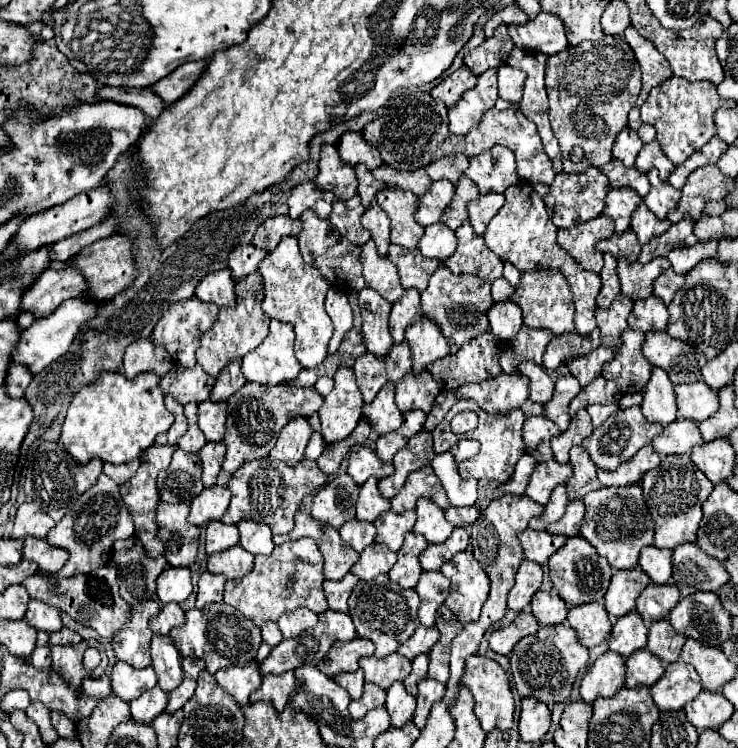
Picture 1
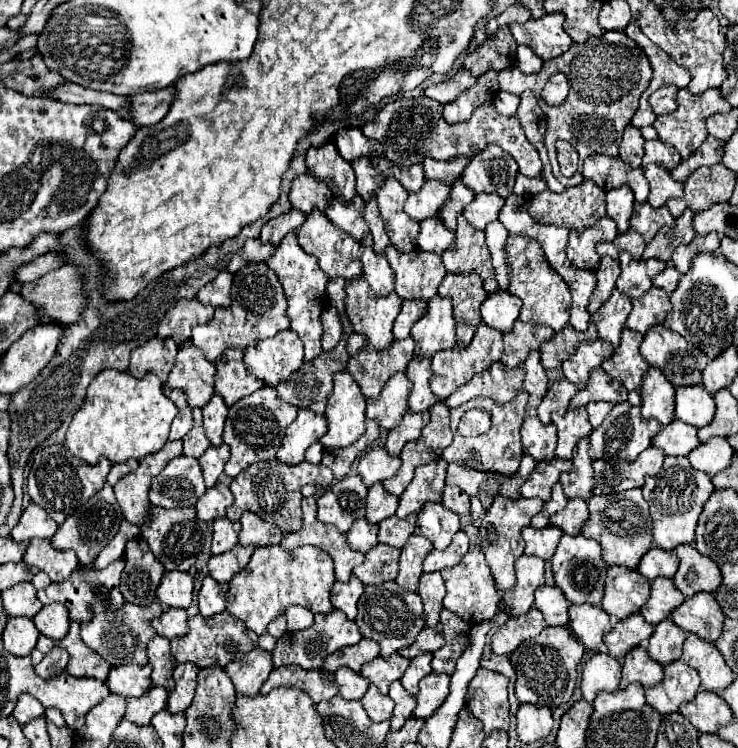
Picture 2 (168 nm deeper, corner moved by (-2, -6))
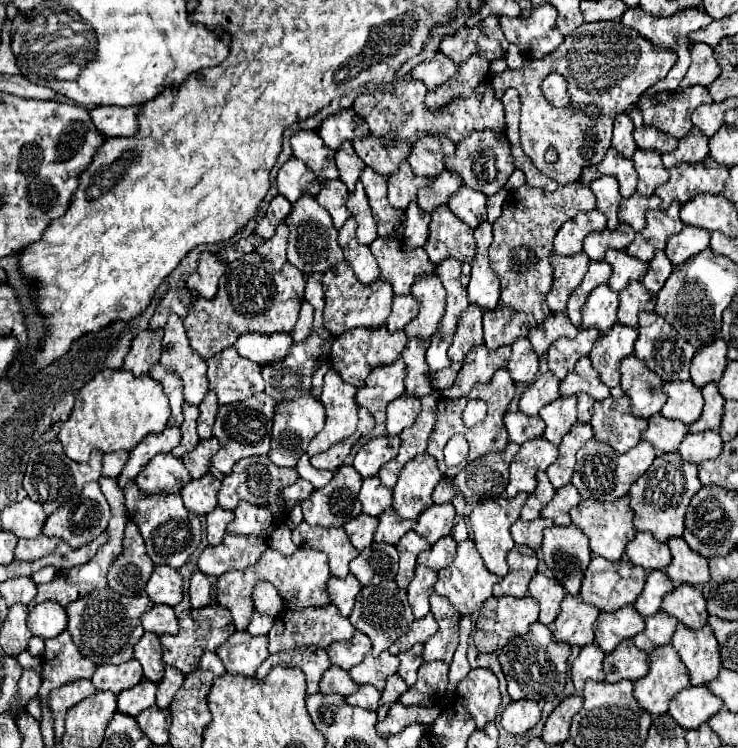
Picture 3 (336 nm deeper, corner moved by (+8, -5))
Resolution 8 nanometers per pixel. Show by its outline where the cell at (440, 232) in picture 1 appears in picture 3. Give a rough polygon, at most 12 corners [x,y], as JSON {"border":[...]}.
{"border":[[416,201],[406,209],[404,243],[424,247],[430,215]]}

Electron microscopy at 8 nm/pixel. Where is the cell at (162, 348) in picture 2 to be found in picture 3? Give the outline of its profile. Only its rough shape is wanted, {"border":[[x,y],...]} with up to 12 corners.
{"border":[[146,329],[132,341],[124,369],[136,375],[160,359],[162,329]]}

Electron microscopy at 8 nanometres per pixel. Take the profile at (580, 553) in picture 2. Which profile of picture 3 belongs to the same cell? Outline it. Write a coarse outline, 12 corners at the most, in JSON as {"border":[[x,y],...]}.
{"border":[[572,523],[544,529],[552,577],[578,595],[590,563],[588,539]]}

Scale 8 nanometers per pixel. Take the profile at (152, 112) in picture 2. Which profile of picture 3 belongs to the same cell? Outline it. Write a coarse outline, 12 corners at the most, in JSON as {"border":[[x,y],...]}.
{"border":[[94,107],[102,137],[132,137],[140,107]]}

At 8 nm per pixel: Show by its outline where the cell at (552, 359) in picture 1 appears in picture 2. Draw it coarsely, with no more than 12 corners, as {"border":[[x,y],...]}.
{"border":[[594,324],[586,332],[572,326],[556,332],[540,350],[544,370],[562,366],[582,342],[596,340]]}

